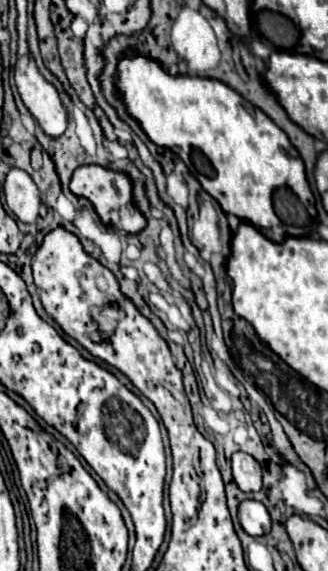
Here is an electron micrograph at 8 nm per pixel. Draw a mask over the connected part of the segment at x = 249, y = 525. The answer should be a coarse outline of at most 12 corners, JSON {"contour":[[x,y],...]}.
{"contour":[[256,499],[240,503],[238,519],[248,535],[266,535],[270,513]]}

